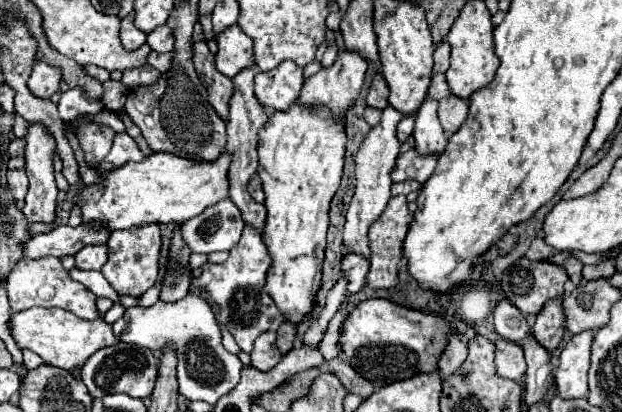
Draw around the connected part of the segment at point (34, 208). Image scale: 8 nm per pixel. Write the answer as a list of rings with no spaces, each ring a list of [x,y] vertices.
[[[29,125],[29,133],[25,137],[27,147],[25,147],[25,171],[29,177],[29,191],[25,197],[25,207],[23,213],[27,221],[33,223],[53,223],[55,219],[55,199],[57,199],[57,185],[53,177],[53,151],[55,151],[55,141],[53,137],[41,127],[41,125]]]

